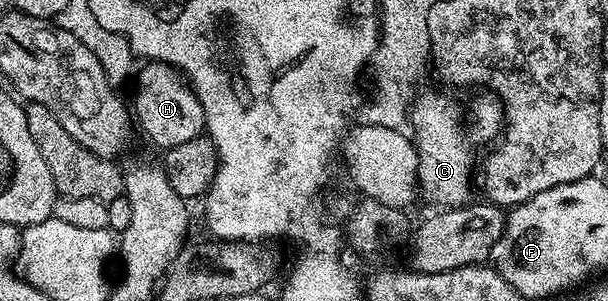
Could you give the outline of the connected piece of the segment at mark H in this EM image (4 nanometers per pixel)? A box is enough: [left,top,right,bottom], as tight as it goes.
[133,61,204,149]

